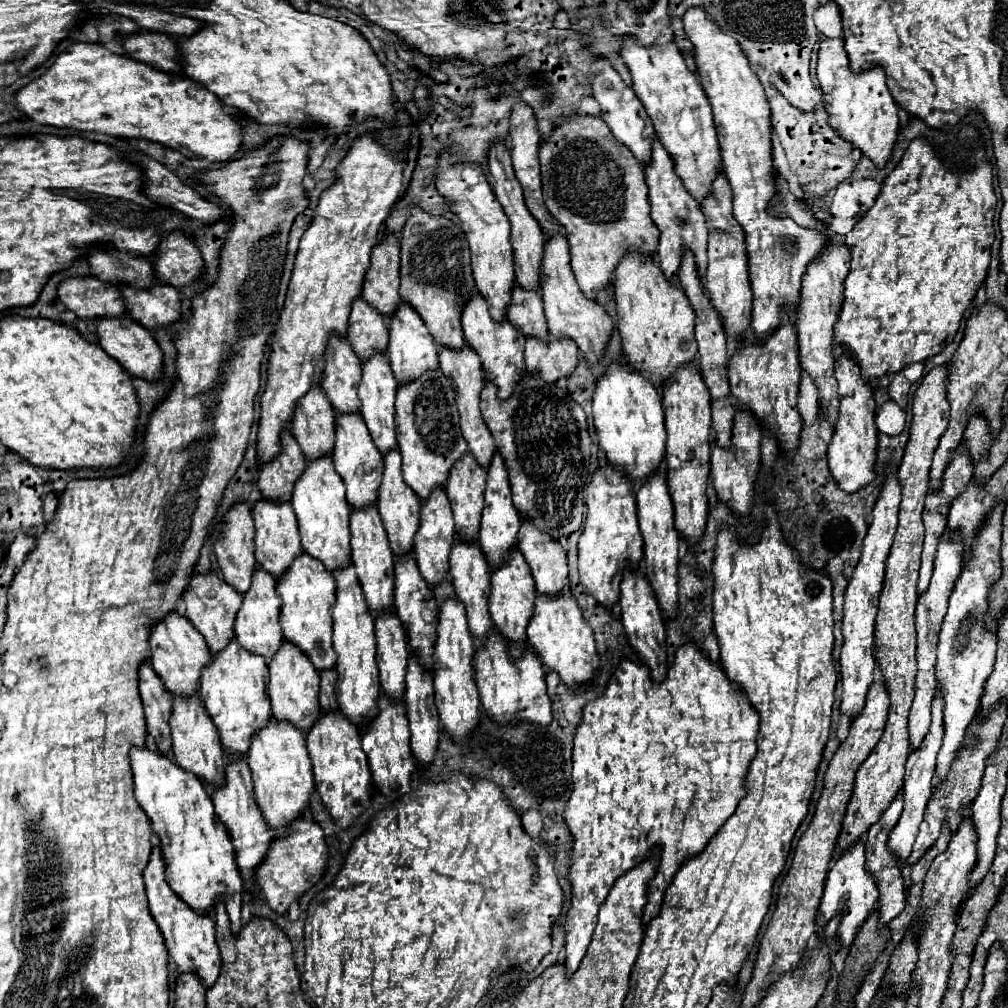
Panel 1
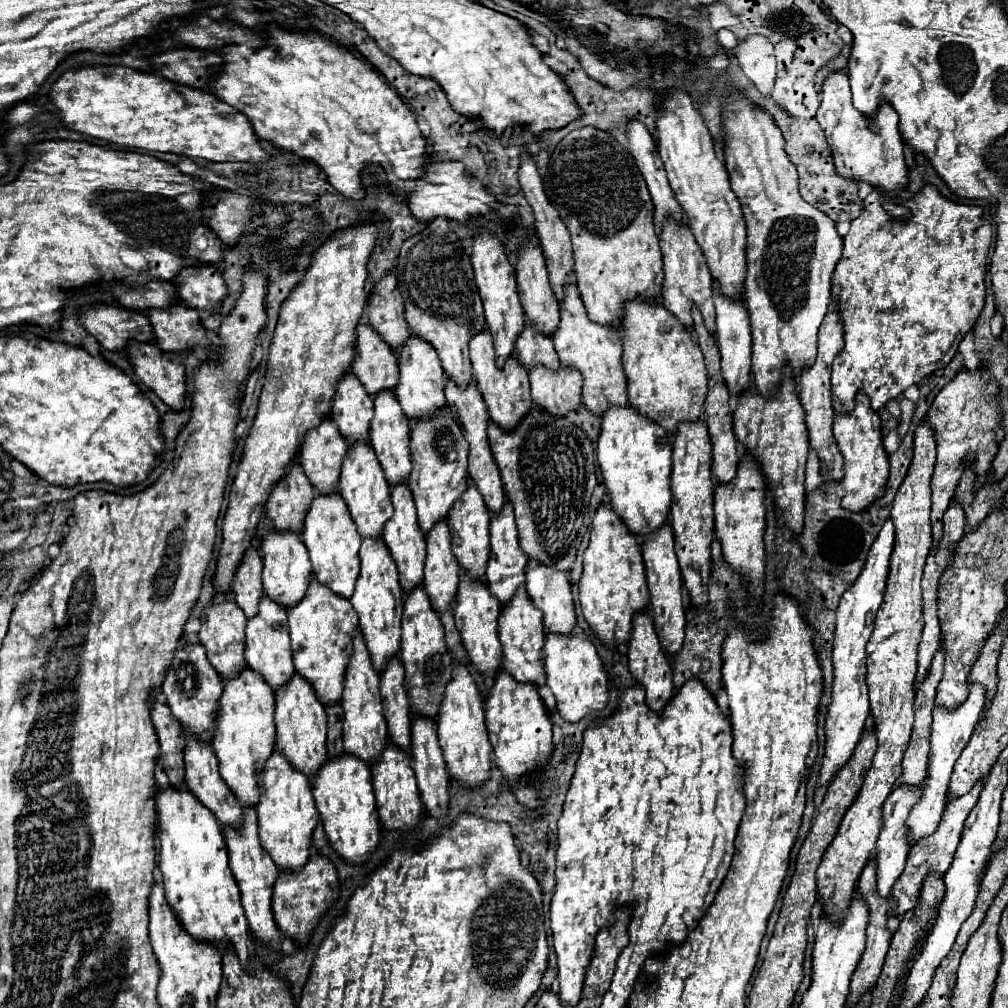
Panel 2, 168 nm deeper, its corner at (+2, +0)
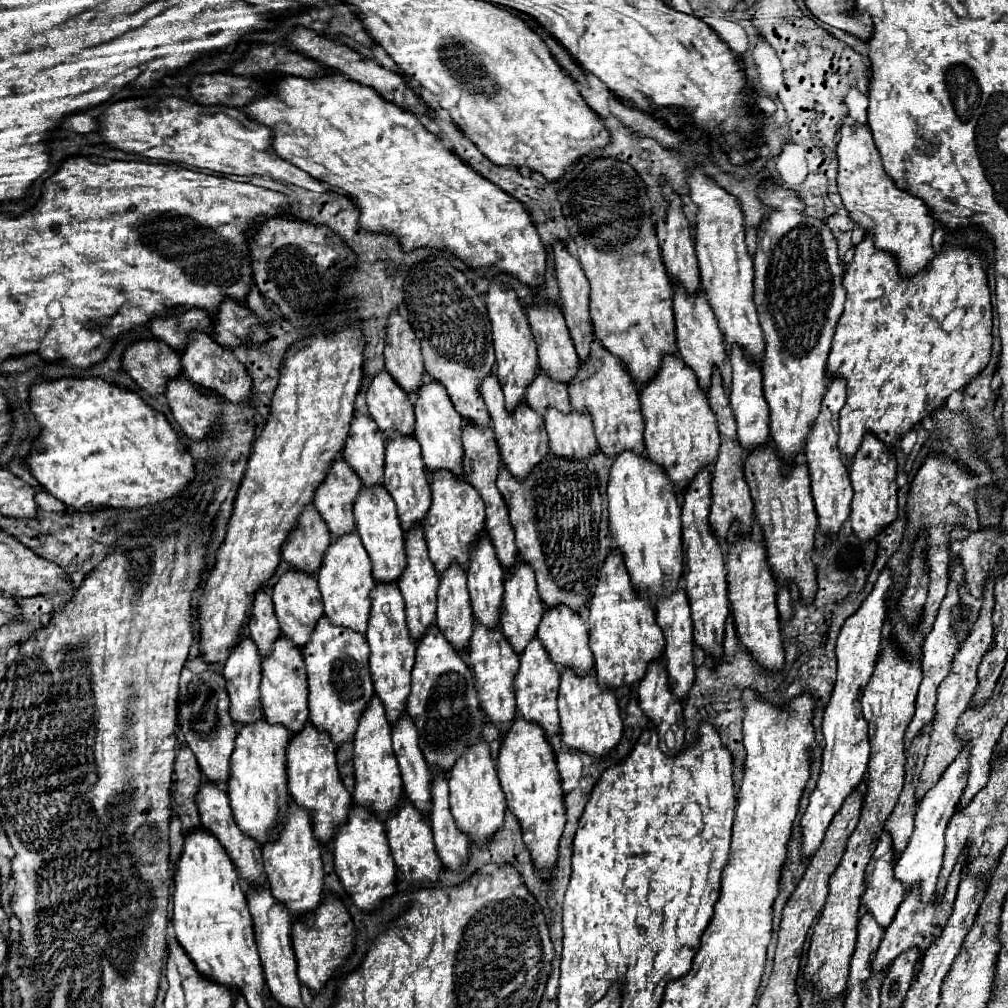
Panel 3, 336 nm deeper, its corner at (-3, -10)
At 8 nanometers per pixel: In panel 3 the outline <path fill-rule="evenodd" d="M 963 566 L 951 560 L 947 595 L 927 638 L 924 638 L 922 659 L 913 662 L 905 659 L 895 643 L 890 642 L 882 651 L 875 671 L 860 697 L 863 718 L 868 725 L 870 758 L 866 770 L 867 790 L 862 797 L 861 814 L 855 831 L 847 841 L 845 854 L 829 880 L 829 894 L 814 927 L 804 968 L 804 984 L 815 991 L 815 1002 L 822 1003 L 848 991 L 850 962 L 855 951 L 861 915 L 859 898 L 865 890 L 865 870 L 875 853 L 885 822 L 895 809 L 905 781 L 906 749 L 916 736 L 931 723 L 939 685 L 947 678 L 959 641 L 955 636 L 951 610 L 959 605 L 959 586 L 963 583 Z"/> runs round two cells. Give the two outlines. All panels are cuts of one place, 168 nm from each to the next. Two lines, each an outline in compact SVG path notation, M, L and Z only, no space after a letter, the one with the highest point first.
M951 560L947 595L944 595L943 603L940 603L939 611L936 613L936 619L932 625L931 631L928 633L927 638L924 638L923 648L922 648L922 659L921 671L922 671L922 682L919 685L918 694L916 697L916 709L911 719L911 723L905 731L905 746L906 749L911 747L911 743L916 736L919 736L923 733L923 729L927 727L928 723L931 723L934 710L935 702L937 701L937 691L939 685L943 682L944 678L947 678L948 671L951 669L952 659L958 648L960 647L959 641L955 636L953 619L951 617L951 610L954 609L954 606L959 605L959 586L963 583L963 566L958 560Z
M888 642L887 648L882 651L878 662L875 666L875 671L871 675L867 687L860 697L863 718L868 725L868 736L870 745L870 758L868 762L868 770L866 770L865 782L867 782L867 790L862 797L861 814L859 823L855 831L851 833L847 841L845 854L839 864L839 867L834 870L829 880L829 894L826 902L823 905L822 912L818 917L817 924L814 927L811 944L807 956L807 964L804 968L804 984L811 987L815 991L817 997L815 1002L822 1003L824 1000L830 1000L835 996L845 995L848 991L848 979L850 974L850 962L855 951L856 939L858 933L858 925L861 915L859 898L862 897L865 890L864 877L865 870L875 853L879 837L884 832L885 822L889 815L895 809L896 802L902 792L902 786L905 781L905 765L906 765L906 746L905 746L905 731L911 723L911 719L916 709L916 697L918 694L919 685L922 682L921 663L913 662L905 659L901 655L901 651L896 649L895 643Z

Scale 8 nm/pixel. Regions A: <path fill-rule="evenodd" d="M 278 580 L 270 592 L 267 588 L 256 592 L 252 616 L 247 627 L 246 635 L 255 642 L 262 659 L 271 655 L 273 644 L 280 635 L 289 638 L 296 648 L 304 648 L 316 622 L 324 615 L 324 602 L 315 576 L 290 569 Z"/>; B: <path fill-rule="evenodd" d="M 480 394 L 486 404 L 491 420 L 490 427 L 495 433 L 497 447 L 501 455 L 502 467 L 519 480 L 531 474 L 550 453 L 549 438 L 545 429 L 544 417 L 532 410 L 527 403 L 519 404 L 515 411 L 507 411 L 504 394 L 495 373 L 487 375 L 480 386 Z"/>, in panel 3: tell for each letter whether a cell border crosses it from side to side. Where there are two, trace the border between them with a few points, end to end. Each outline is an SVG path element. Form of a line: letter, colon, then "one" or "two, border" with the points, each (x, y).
A: two, border (270, 591), (274, 616), (282, 634)
B: one

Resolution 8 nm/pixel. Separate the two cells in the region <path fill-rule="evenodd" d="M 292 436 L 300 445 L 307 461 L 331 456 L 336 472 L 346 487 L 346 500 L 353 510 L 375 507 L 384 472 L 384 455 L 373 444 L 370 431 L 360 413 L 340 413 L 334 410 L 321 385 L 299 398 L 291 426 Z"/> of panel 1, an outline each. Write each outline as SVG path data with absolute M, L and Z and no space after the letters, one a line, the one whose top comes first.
M321 385L299 398L291 433L307 461L333 455L336 440L336 411Z
M336 412L336 416L336 440L331 458L346 487L346 500L353 510L375 507L384 472L384 455L380 455L380 451L375 448L360 413Z

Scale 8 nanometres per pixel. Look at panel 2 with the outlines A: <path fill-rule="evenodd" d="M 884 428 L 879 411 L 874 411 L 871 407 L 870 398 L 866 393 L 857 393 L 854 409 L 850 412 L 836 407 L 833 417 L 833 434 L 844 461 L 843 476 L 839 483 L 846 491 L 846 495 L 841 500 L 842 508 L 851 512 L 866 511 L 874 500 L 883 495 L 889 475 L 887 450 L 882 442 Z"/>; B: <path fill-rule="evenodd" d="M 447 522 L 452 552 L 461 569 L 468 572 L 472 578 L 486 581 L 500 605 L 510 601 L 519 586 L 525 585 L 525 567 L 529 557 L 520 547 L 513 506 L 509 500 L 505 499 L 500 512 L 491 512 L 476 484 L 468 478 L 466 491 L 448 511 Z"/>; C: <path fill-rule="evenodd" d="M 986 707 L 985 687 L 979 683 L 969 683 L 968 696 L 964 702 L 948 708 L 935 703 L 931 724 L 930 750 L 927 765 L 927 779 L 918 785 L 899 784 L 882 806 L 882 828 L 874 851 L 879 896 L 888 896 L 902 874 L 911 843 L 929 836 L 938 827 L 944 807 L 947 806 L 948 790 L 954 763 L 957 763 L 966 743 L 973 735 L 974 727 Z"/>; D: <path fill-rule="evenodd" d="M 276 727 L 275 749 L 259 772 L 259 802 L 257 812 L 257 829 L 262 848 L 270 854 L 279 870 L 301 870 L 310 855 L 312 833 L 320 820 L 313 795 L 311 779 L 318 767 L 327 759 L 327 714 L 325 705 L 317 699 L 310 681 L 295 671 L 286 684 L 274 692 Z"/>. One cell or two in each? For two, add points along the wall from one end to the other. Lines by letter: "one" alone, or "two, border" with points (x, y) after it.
A: one
B: two, border (491, 512), (489, 514), (489, 553), (484, 571), (485, 580)
C: two, border (925, 781), (921, 798), (909, 811), (905, 820), (909, 829), (907, 837), (910, 843)
D: two, border (275, 749), (296, 768), (311, 778)

